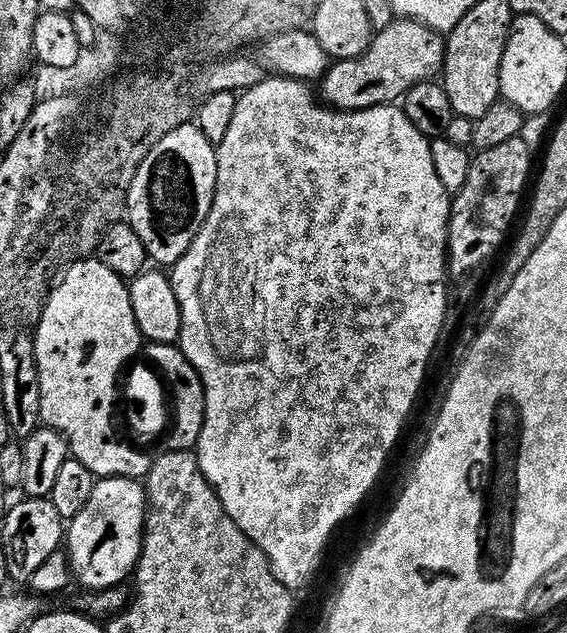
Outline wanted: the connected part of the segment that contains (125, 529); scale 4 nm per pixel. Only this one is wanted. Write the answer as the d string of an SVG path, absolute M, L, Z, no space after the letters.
M101 477L96 480L85 507L69 518L65 525L65 552L69 573L87 591L123 585L134 574L143 542L143 520L147 517L147 490L133 477Z

